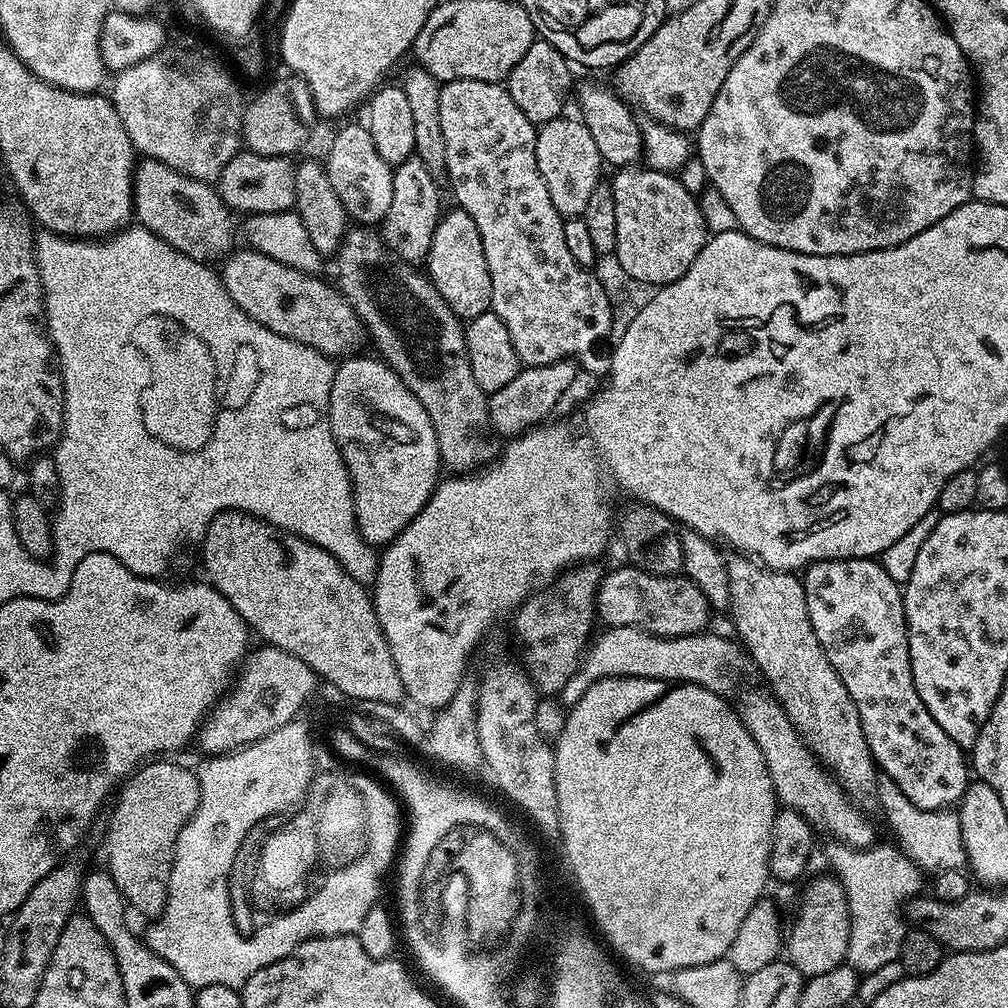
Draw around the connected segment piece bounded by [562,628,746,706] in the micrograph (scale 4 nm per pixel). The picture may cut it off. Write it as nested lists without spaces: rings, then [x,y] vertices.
[[[608,628],[598,636],[587,645],[580,668],[570,682],[566,682],[562,693],[565,705],[577,704],[591,684],[611,676],[637,676],[697,684],[712,692],[728,694],[732,688],[731,676],[746,664],[741,645],[735,639],[732,641],[724,636],[715,636],[712,630],[697,632],[695,636],[667,637],[653,636],[643,628]]]

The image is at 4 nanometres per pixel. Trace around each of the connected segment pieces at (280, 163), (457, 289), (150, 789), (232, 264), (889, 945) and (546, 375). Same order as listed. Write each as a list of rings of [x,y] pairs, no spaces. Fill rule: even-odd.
[[[247,150],[236,153],[222,170],[218,181],[220,197],[233,213],[274,214],[287,212],[295,205],[296,164],[287,156],[259,156]]]
[[[459,206],[453,207],[453,212],[445,211],[436,221],[434,238],[428,250],[426,275],[461,321],[473,320],[478,318],[478,314],[491,309],[490,270],[482,250],[482,234],[478,234],[474,218],[470,218],[470,214],[466,214]]]
[[[153,759],[123,781],[115,797],[116,809],[108,820],[108,837],[104,840],[107,872],[119,886],[125,901],[147,918],[159,916],[164,908],[172,869],[172,847],[200,801],[200,783],[195,771],[168,760],[171,759]]]
[[[251,250],[233,251],[223,261],[224,269],[218,275],[226,286],[226,294],[254,322],[282,334],[299,344],[310,346],[329,358],[348,358],[361,351],[360,343],[365,343],[366,333],[358,314],[340,295],[335,287],[327,286],[317,275],[282,266],[261,252]]]
[[[829,841],[824,856],[841,886],[846,890],[847,909],[850,910],[850,938],[847,940],[846,962],[860,974],[867,974],[886,966],[888,962],[899,959],[902,942],[908,931],[901,910],[907,898],[921,893],[923,873],[916,864],[910,862],[903,849],[890,846],[873,845],[871,848],[854,848],[840,841]]]
[[[565,358],[553,364],[543,364],[542,366],[534,366],[533,368],[527,366],[521,367],[519,374],[514,378],[510,378],[510,382],[506,382],[506,386],[502,386],[502,390],[489,395],[488,422],[491,431],[493,433],[501,432],[504,438],[511,438],[521,436],[528,429],[537,427],[541,422],[547,421],[551,417],[548,415],[555,410],[556,403],[567,394],[568,387],[575,382],[576,368],[578,372],[577,361],[572,358]]]

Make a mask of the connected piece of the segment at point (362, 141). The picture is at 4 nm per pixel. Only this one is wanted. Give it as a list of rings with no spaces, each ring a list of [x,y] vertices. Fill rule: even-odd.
[[[363,123],[348,124],[336,132],[332,145],[328,148],[326,171],[338,202],[348,211],[349,217],[360,226],[379,225],[390,210],[390,201],[394,199],[394,168],[384,161],[382,154],[374,150],[374,138]]]

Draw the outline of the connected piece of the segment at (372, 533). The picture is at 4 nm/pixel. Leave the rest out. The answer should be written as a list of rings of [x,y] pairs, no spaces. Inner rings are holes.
[[[353,355],[341,363],[344,365],[336,368],[334,382],[330,386],[328,421],[332,423],[336,445],[350,474],[360,537],[367,544],[383,546],[390,543],[420,513],[422,506],[426,506],[438,483],[436,471],[441,471],[442,465],[434,426],[430,426],[430,418],[426,410],[422,410],[422,402],[414,398],[412,391],[383,359],[371,360],[364,355]]]

